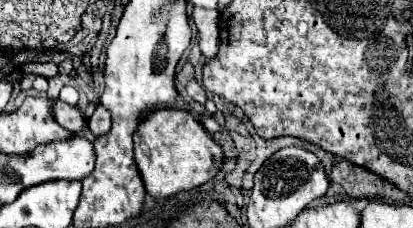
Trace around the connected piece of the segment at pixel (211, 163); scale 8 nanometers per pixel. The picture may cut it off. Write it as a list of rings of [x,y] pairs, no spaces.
[[[164,107],[152,111],[134,133],[134,159],[148,195],[168,199],[214,179],[222,171],[224,149],[220,143],[184,109]]]

